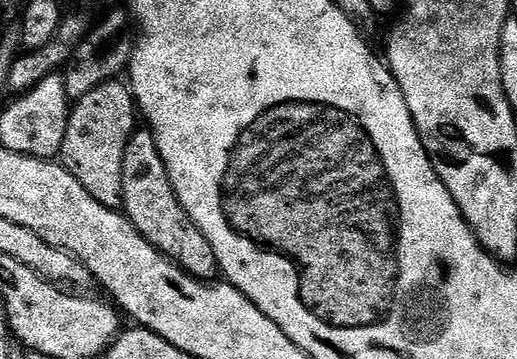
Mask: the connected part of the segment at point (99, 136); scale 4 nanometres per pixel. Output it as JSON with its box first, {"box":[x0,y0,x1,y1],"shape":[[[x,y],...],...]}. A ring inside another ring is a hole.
{"box":[59,79,138,210],"shape":[[[117,79],[94,87],[71,106],[66,127],[66,139],[62,139],[59,160],[64,168],[102,203],[102,207],[119,210],[124,203],[122,195],[122,163],[126,159],[126,147],[138,128],[138,110],[131,88]]]}

